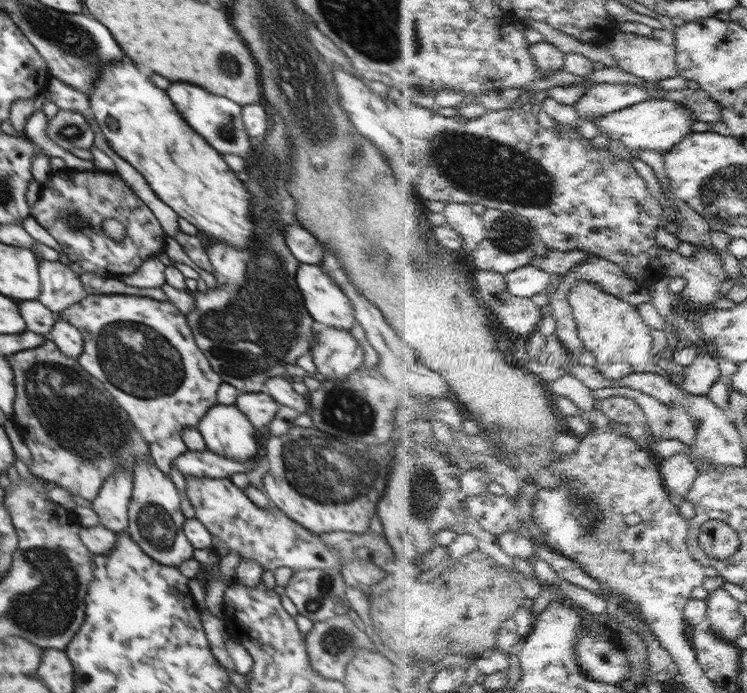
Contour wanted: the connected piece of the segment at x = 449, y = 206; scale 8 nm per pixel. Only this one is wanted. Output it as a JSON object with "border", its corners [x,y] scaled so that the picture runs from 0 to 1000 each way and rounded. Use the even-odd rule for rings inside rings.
{"border":[[[602,291],[590,297],[601,317],[601,325],[609,329],[624,348],[622,361],[627,371],[635,375],[643,351],[653,341],[653,330],[647,310],[637,309],[632,294]]]}

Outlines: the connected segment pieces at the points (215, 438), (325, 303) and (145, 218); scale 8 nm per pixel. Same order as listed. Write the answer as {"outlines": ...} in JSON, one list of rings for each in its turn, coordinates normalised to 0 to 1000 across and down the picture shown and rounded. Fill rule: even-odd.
{"outlines":[[[[290,580],[262,616],[270,625],[278,652],[313,667],[329,667],[344,657],[343,619],[316,584]]],[[[402,380],[395,398],[408,446],[423,469],[467,476],[477,465],[475,447],[459,416],[428,382]]],[[[129,245],[123,254],[126,271],[102,268],[96,260],[68,251],[67,260],[55,267],[52,284],[39,303],[40,313],[47,315],[80,352],[95,378],[102,378],[111,391],[124,392],[137,400],[158,400],[177,395],[198,374],[209,372],[221,364],[221,343],[214,320],[198,297],[179,280],[157,248]],[[70,274],[80,277],[80,286],[99,286],[107,291],[94,300],[86,297],[87,312],[80,312],[80,297],[67,303]],[[143,315],[161,319],[169,329],[167,346],[147,345],[139,338],[137,320]]]]}

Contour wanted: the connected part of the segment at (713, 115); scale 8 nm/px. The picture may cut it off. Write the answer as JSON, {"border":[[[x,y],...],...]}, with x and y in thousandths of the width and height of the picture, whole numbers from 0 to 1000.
{"border":[[[924,121],[920,128],[897,131],[892,141],[900,147],[908,147],[910,153],[924,156],[934,175],[942,177],[967,175],[964,147],[952,137],[952,133],[933,123]]]}

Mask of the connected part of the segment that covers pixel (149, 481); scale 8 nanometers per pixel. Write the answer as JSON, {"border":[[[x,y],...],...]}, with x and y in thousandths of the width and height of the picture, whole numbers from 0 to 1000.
{"border":[[[182,662],[170,766],[193,799],[226,820],[238,818],[246,808],[258,805],[261,792],[245,766],[249,749],[241,733],[240,714],[225,684],[217,683],[209,670],[203,671],[193,662]]]}

